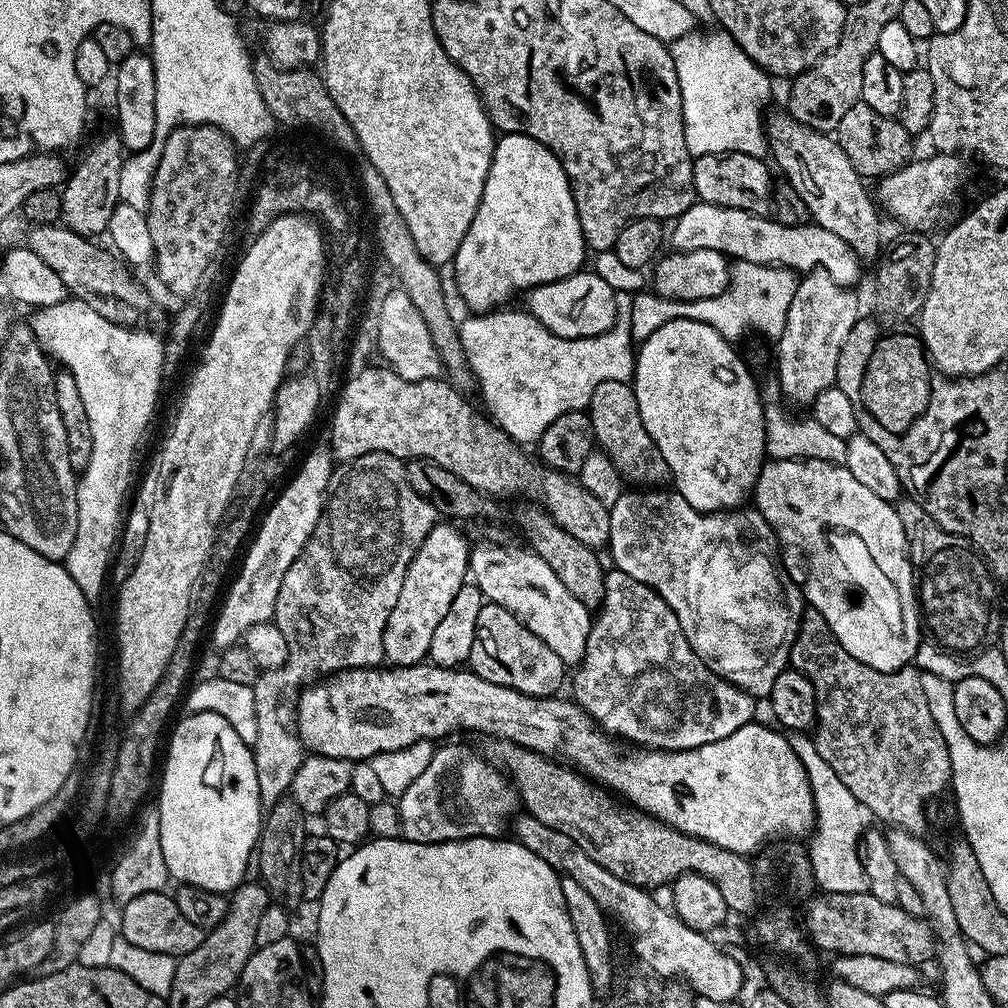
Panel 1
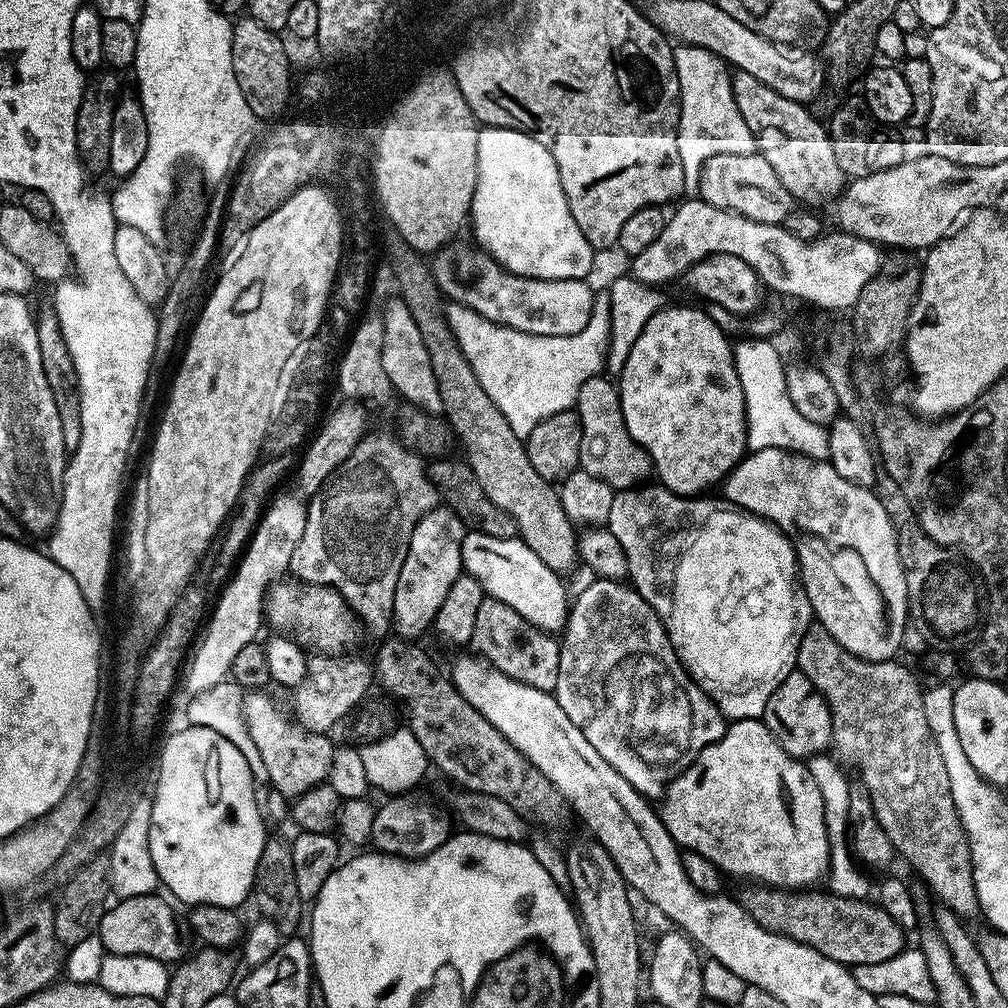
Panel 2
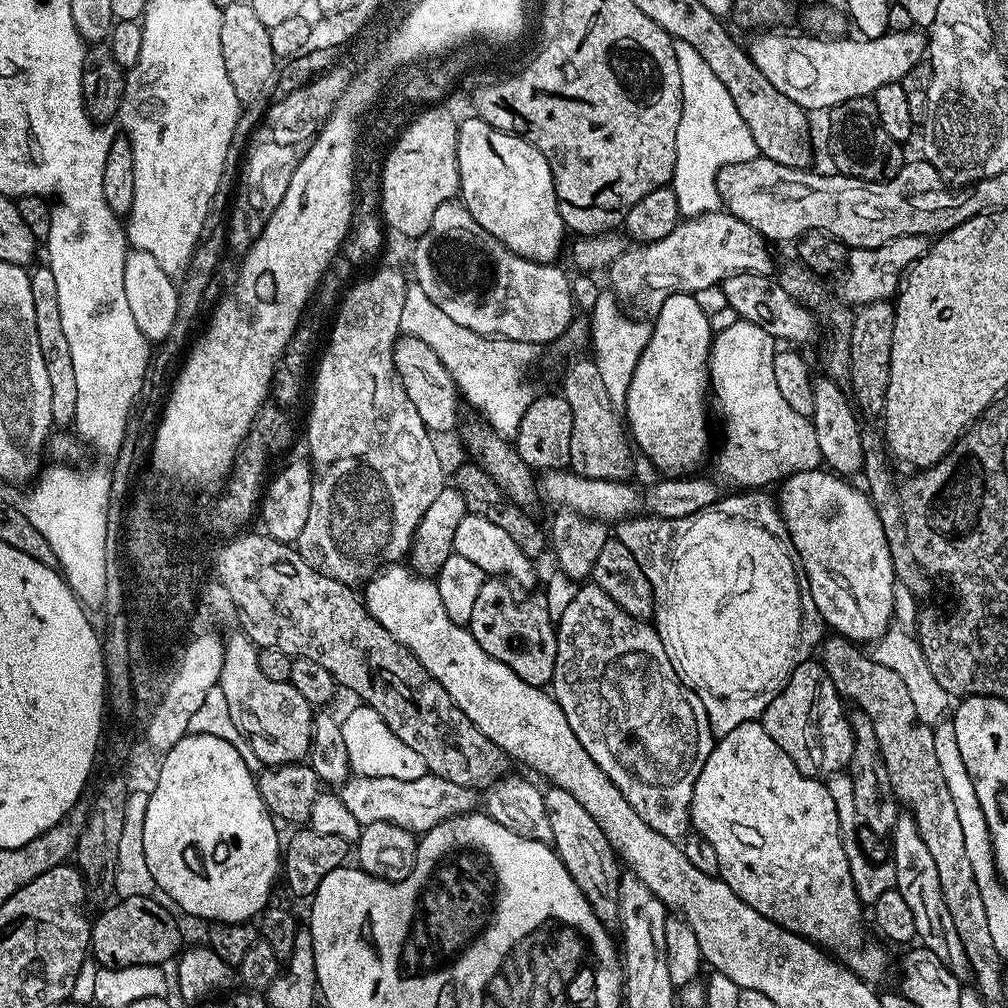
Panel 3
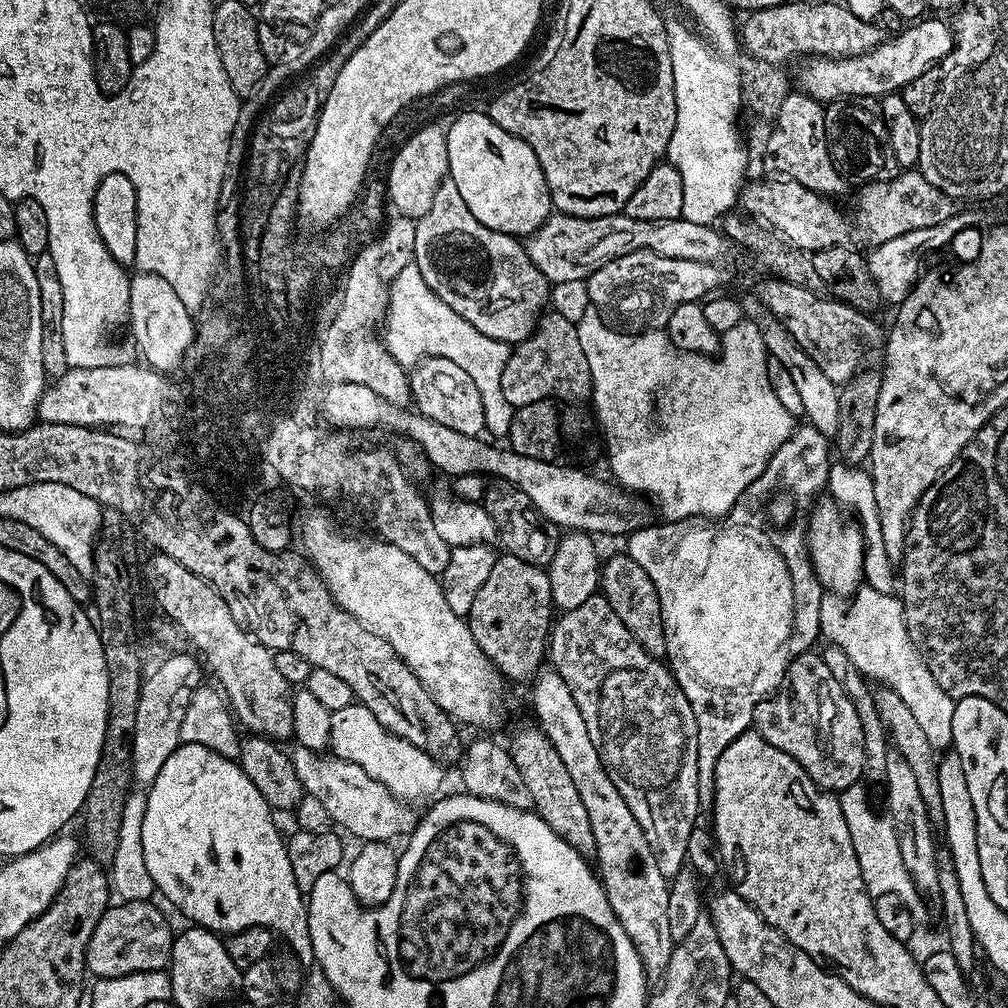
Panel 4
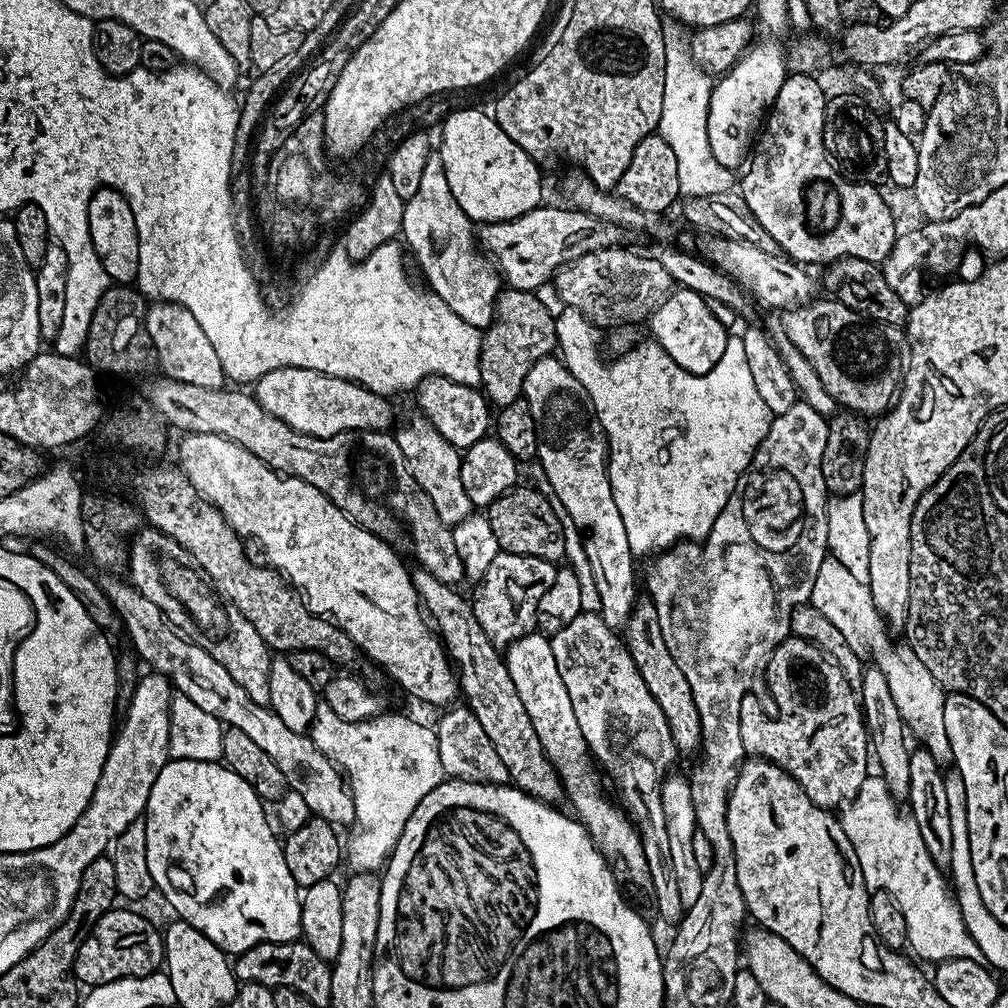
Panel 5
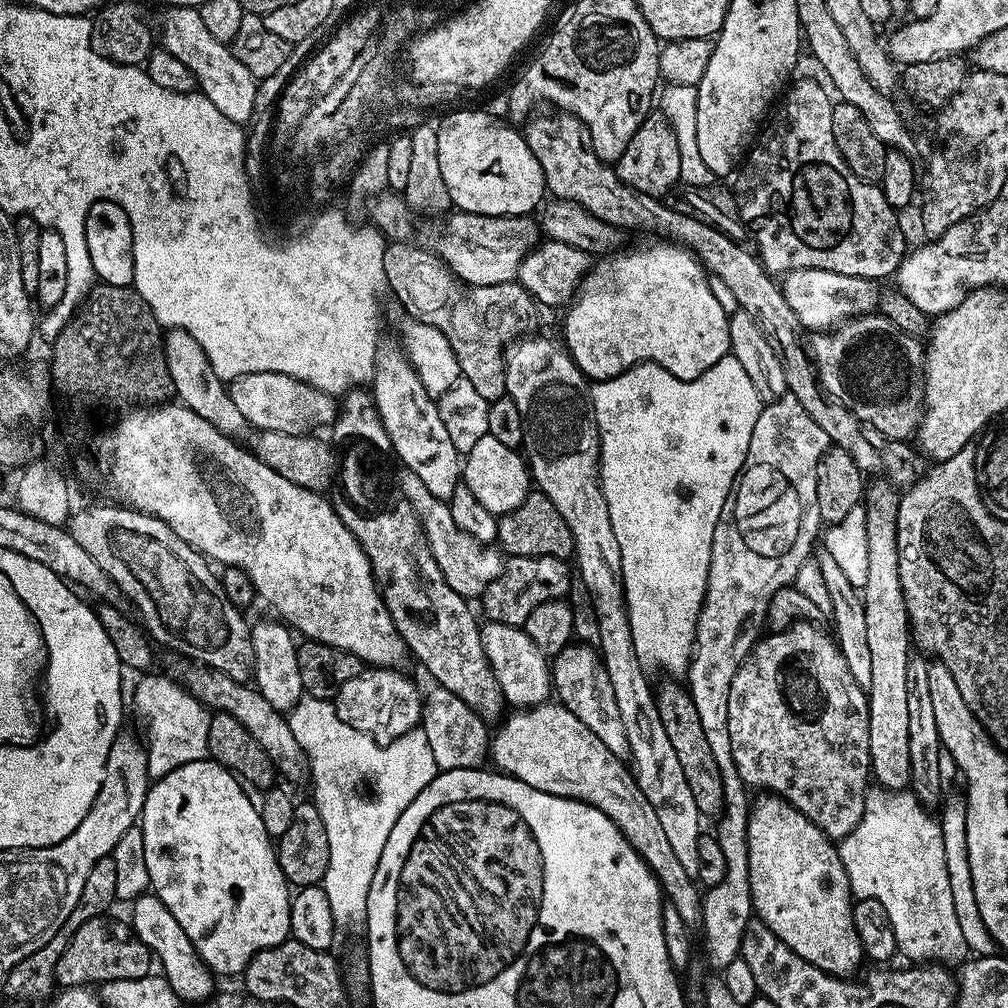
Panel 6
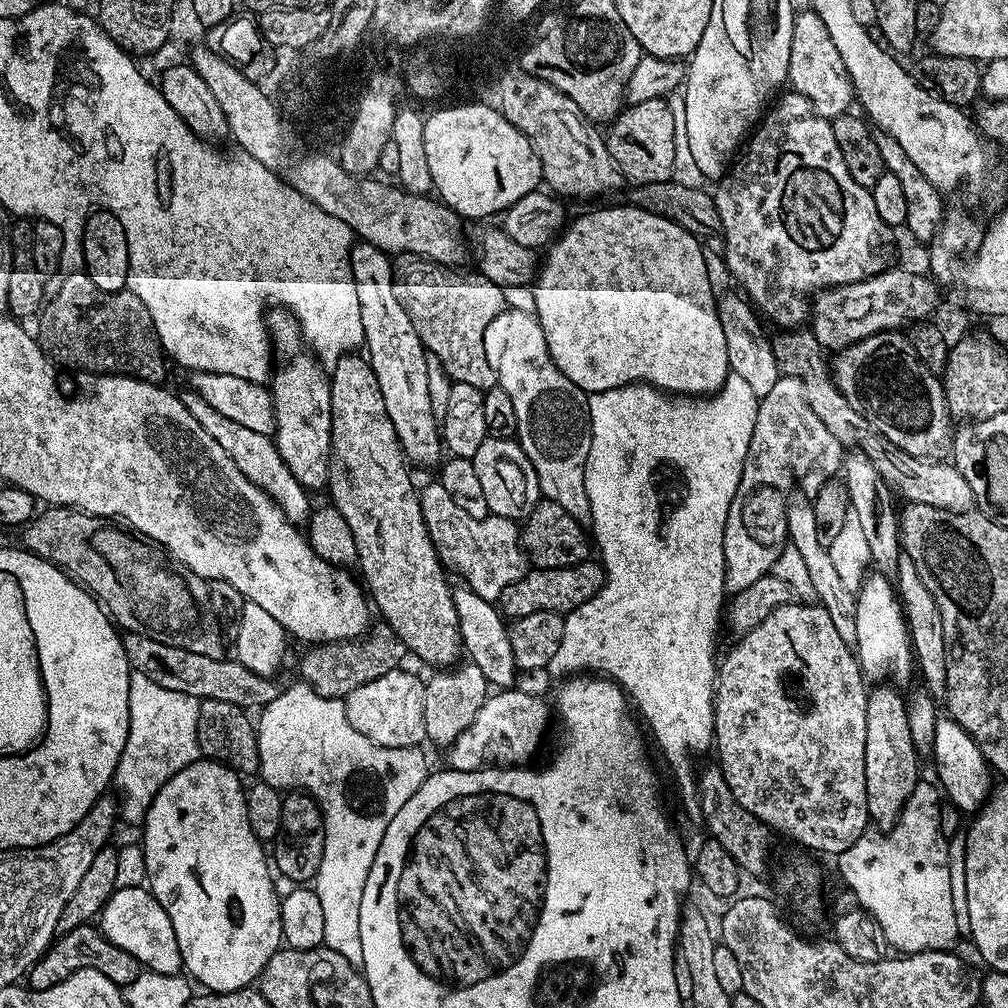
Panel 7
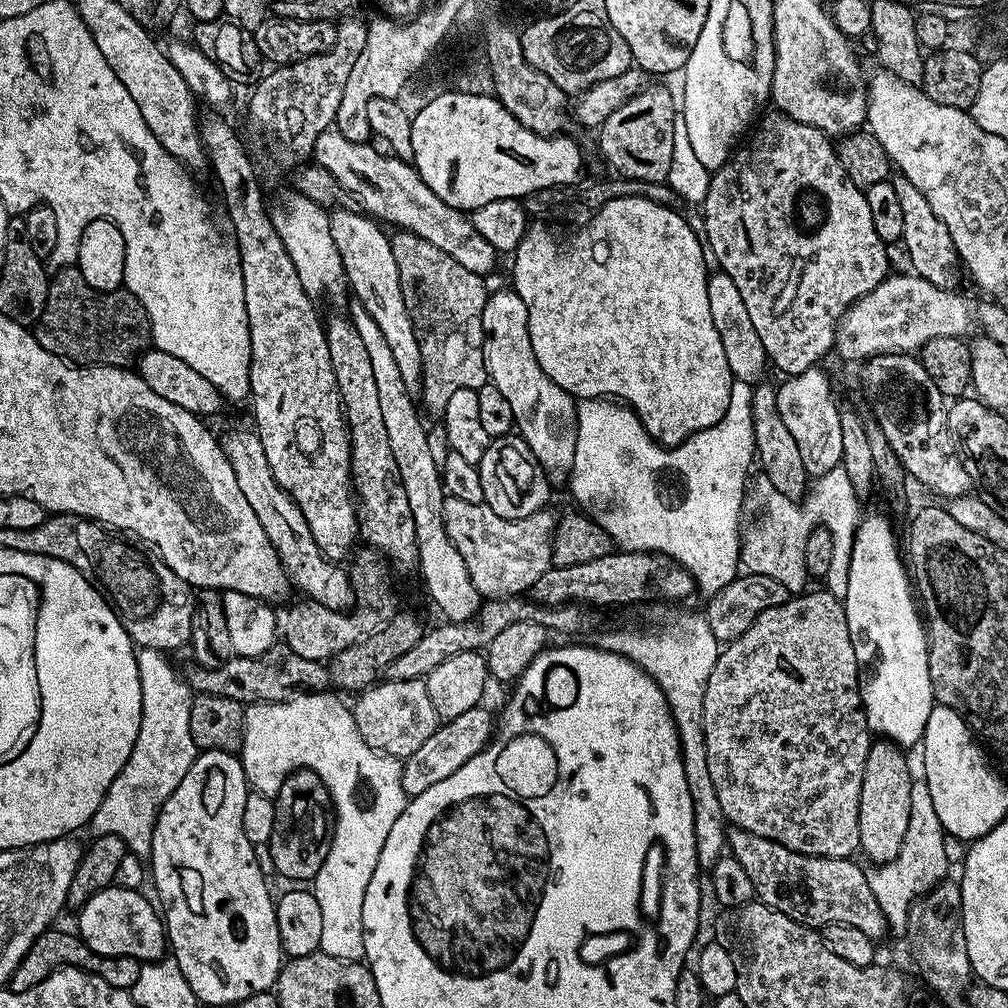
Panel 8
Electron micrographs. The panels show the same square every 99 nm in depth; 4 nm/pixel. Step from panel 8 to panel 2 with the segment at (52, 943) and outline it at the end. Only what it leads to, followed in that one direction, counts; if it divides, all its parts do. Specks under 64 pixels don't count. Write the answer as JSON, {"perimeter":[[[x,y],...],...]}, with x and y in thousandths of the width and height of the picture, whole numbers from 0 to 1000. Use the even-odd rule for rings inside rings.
{"perimeter":[[[159,887],[116,892],[114,896],[104,904],[97,922],[104,945],[113,948],[144,948],[164,954],[179,954],[184,951],[183,929],[179,926],[175,905]]]}

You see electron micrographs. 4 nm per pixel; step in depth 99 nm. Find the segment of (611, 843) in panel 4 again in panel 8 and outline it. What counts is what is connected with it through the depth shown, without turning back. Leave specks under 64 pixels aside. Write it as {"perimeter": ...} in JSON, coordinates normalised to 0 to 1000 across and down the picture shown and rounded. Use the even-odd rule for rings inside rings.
{"perimeter":[[[350,299],[346,314],[355,333],[362,340],[370,362],[371,376],[374,378],[375,396],[378,402],[379,416],[382,418],[383,431],[386,432],[387,446],[395,461],[403,494],[406,495],[407,508],[411,515],[413,541],[416,554],[415,567],[423,579],[426,591],[434,603],[441,610],[445,618],[462,616],[471,611],[478,598],[476,587],[466,577],[465,566],[458,550],[442,530],[441,495],[438,467],[433,464],[428,452],[424,424],[420,422],[411,401],[412,394],[403,383],[402,376],[396,370],[395,359],[388,350],[387,343],[380,334],[379,327],[371,319],[362,305],[356,299]]]}

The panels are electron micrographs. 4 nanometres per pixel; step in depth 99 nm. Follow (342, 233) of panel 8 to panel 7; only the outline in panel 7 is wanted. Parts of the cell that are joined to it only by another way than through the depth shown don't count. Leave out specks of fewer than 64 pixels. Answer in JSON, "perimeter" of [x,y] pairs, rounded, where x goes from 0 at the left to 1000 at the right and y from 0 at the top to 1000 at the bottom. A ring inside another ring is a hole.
{"perimeter":[[[350,241],[349,275],[355,288],[355,304],[359,308],[361,341],[365,345],[363,353],[375,375],[379,399],[383,399],[383,411],[387,411],[387,419],[391,419],[402,453],[410,461],[432,465],[438,456],[438,425],[427,403],[423,367],[426,350],[415,335],[415,327],[411,327],[411,319],[407,319],[407,312],[403,312],[395,296],[391,262],[385,258],[388,258],[386,251],[370,242]]]}

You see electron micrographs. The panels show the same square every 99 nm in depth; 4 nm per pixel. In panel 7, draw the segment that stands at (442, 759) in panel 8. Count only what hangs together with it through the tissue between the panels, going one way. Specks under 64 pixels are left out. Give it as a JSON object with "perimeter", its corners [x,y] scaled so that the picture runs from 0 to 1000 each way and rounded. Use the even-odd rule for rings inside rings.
{"perimeter":[[[515,683],[497,684],[487,688],[480,698],[470,708],[470,716],[454,728],[454,732],[442,743],[444,749],[443,761],[449,766],[472,766],[476,762],[513,761],[523,759],[534,742],[534,736],[539,732],[544,716],[548,713],[547,701],[534,690]]]}

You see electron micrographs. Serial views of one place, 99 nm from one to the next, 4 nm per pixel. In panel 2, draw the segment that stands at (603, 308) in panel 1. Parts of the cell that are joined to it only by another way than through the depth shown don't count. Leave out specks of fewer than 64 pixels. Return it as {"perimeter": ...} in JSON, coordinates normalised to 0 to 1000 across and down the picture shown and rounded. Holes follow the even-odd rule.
{"perimeter":[[[449,237],[432,251],[427,269],[438,291],[447,301],[457,302],[486,319],[535,333],[564,333],[573,331],[589,308],[591,290],[583,278],[539,278],[522,276],[499,266],[467,237]]]}

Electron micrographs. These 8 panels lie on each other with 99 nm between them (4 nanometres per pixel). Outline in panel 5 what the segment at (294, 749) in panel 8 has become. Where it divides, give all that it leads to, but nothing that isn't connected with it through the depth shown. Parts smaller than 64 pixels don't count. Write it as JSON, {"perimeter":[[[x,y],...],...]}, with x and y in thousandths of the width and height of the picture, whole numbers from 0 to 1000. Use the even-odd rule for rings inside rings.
{"perimeter":[[[317,696],[313,700],[313,711],[308,723],[310,734],[327,752],[330,758],[337,763],[343,771],[345,782],[349,786],[351,796],[351,821],[354,825],[346,833],[343,833],[343,857],[349,860],[350,866],[372,866],[389,848],[389,841],[394,831],[399,827],[407,808],[441,773],[438,764],[438,752],[435,752],[435,732],[432,721],[416,718],[405,710],[384,710],[378,708],[367,714],[355,716],[343,716],[343,712],[335,712],[327,700]]]}

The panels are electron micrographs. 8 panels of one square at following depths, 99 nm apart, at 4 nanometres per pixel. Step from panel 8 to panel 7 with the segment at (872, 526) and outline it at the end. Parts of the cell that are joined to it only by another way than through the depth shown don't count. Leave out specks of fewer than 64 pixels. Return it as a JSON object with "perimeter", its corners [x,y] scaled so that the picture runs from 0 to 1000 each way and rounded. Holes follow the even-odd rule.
{"perimeter":[[[865,569],[857,575],[849,592],[849,637],[847,650],[853,657],[853,666],[862,676],[873,677],[877,670],[886,671],[889,675],[897,675],[907,667],[907,650],[903,638],[903,630],[895,600],[891,594],[890,584],[886,576],[872,569]]]}

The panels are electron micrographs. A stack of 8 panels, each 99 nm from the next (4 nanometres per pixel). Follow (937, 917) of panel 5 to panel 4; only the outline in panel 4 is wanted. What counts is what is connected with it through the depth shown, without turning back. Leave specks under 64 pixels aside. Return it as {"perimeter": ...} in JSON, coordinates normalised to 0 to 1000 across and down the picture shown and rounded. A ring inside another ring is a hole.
{"perimeter":[[[853,776],[844,778],[832,787],[835,812],[839,812],[839,819],[843,819],[843,835],[847,835],[847,847],[855,863],[855,875],[859,875],[859,883],[866,891],[875,887],[891,887],[905,904],[905,910],[910,915],[916,914],[919,897],[909,884],[899,858],[895,856],[895,846],[891,844],[891,831],[887,827],[885,816],[865,803],[861,786],[855,779]]]}

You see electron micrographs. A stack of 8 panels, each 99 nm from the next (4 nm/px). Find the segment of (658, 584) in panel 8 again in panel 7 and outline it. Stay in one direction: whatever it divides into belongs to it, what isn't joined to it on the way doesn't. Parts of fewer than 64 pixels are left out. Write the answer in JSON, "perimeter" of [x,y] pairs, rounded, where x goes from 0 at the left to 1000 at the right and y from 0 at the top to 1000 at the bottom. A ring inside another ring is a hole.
{"perimeter":[[[591,558],[570,560],[564,563],[529,563],[521,566],[520,571],[514,573],[514,577],[502,581],[502,585],[494,596],[494,602],[497,608],[504,613],[515,613],[531,607],[563,609],[573,601],[577,601],[577,597],[589,593],[589,589],[593,589],[600,574],[598,563]]]}

